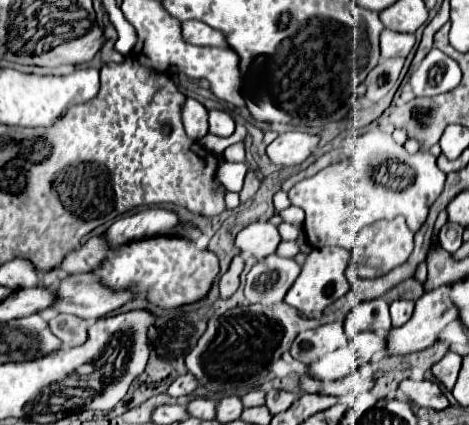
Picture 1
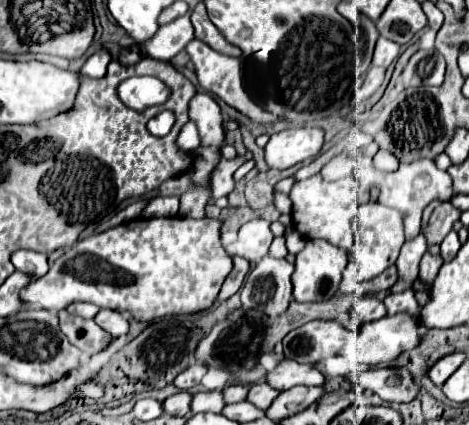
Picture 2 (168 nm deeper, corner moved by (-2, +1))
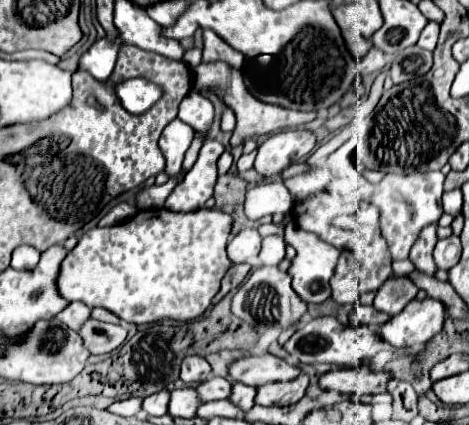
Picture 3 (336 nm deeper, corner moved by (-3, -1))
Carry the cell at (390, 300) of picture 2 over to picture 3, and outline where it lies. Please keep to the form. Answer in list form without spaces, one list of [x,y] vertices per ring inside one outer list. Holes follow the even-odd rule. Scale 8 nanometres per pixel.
[[[391,277],[387,279],[387,283],[383,283],[383,287],[379,287],[373,307],[393,317],[409,301],[413,301],[415,295],[417,295],[417,287],[407,277]]]

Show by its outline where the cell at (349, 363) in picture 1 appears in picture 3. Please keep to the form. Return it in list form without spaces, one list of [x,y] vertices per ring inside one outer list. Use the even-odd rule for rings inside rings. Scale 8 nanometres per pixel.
[[[413,299],[401,313],[383,323],[377,333],[397,349],[419,349],[427,345],[443,327],[445,305],[435,299]]]

